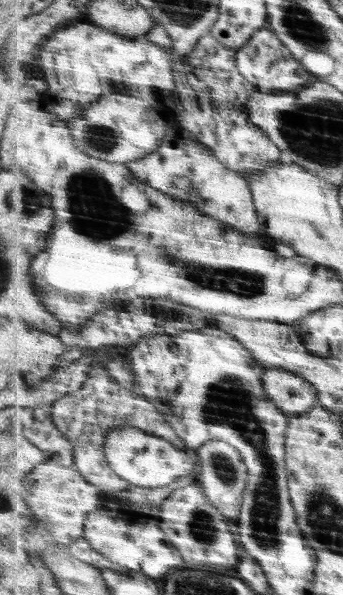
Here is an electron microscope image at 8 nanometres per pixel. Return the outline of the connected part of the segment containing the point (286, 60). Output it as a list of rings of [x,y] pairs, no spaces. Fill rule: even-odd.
[[[272,27],[260,29],[250,43],[238,51],[238,68],[242,75],[246,77],[260,92],[272,93],[272,91],[302,91],[302,89],[318,81],[318,77],[302,65],[302,63],[292,54],[280,36]]]

